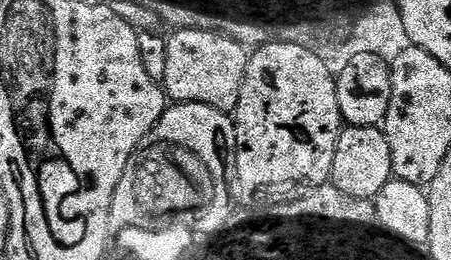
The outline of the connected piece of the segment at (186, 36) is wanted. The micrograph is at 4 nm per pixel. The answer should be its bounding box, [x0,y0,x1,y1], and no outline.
[163,30,249,113]

